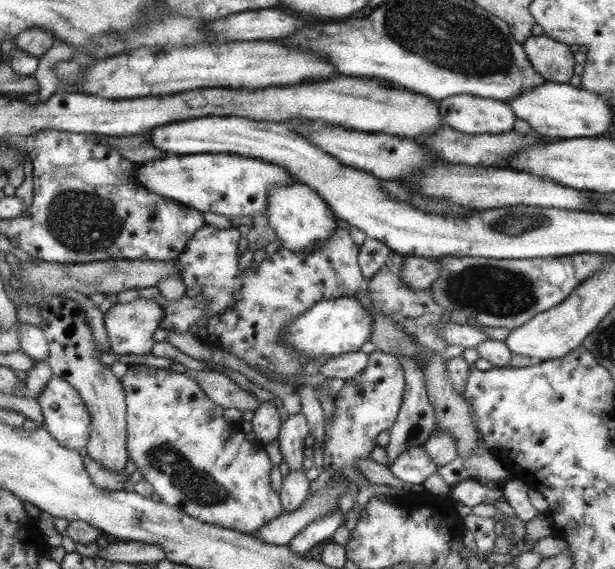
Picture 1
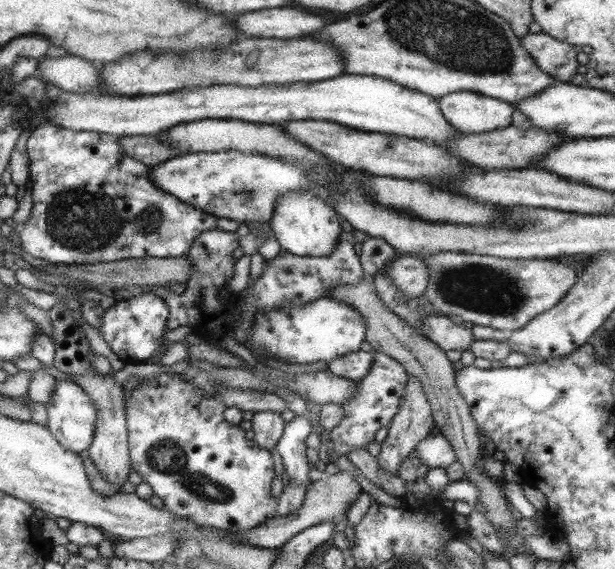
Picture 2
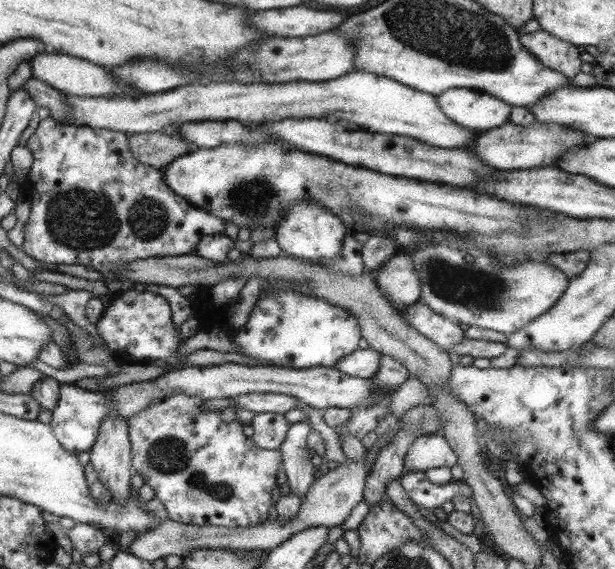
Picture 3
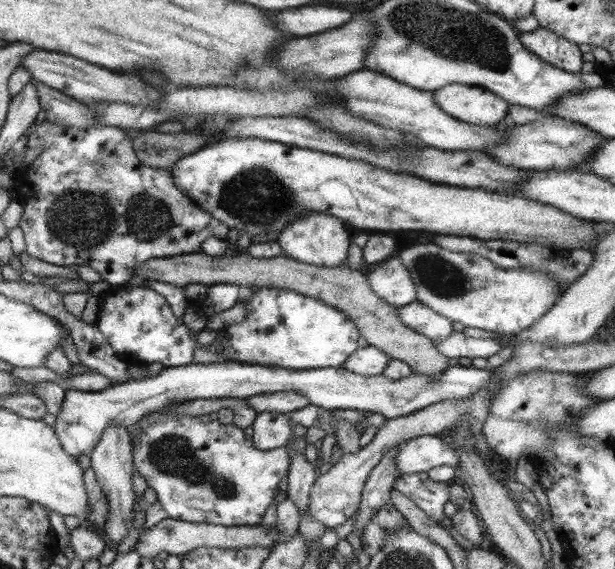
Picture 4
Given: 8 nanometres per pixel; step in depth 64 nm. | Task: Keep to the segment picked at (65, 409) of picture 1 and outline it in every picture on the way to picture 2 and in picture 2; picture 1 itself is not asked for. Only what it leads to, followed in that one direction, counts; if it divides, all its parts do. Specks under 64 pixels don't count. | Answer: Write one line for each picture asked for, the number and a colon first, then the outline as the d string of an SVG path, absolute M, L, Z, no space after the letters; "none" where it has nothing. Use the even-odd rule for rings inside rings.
2: M55 380L55 394L49 404L45 404L45 410L47 428L57 438L57 444L73 454L81 454L93 446L93 434L97 434L97 404L93 404L91 396L87 396L81 386L77 386L73 380Z

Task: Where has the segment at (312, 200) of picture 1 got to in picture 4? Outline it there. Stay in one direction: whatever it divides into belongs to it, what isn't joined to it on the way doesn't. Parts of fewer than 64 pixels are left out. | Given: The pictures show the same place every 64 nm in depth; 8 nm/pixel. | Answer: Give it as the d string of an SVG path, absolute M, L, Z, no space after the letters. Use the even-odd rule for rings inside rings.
M301 214L299 220L295 220L283 232L279 232L277 244L281 246L285 258L291 258L309 266L319 266L319 268L337 268L337 266L343 266L345 260L349 258L351 244L349 244L347 234L349 232L343 228L343 222L335 216Z

